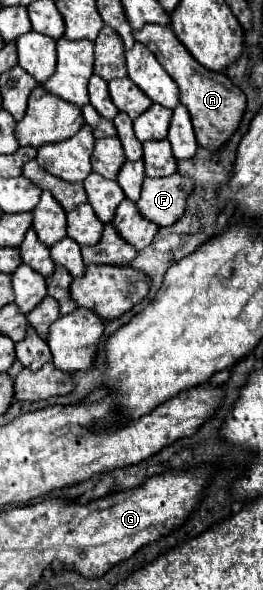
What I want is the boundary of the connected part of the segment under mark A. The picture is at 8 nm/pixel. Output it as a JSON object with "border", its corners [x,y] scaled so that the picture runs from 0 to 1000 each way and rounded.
{"border":[[[548,42],[540,53],[510,53],[510,66],[548,73],[631,117],[631,124],[669,137],[684,151],[692,178],[715,181],[730,195],[730,212],[745,222],[745,239],[760,249],[821,256],[890,229],[913,202],[935,188],[935,164],[905,144],[890,144],[852,124],[814,124],[745,107],[745,100],[707,86],[646,46]]]}

